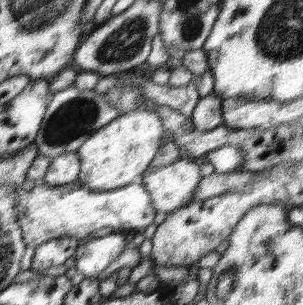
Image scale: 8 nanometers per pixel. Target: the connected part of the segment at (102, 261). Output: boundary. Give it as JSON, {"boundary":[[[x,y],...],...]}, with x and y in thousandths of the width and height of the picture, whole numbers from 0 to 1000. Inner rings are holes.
{"boundary":[[[373,757],[264,807],[254,859],[267,898],[284,908],[327,908],[366,862],[380,862],[399,843],[399,826],[439,777],[436,761]]]}

